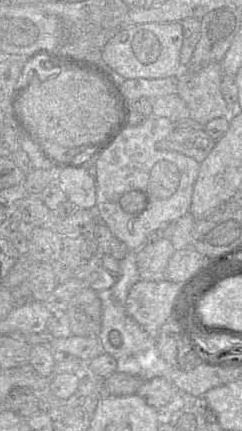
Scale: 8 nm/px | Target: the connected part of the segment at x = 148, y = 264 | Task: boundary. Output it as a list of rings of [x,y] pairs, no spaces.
[[[170,239],[144,244],[136,251],[136,265],[140,279],[166,280],[166,267],[175,249]]]

